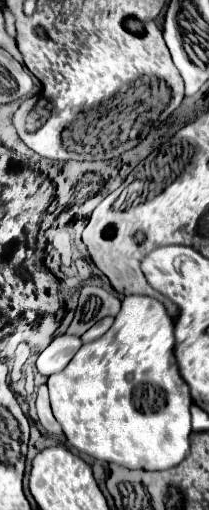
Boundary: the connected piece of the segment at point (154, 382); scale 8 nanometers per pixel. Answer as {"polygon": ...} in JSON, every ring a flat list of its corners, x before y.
{"polygon":[[128,295,122,299,122,309,110,331,92,343,84,343,60,373,48,377,54,417,76,449,100,461,146,471,176,467,188,455,192,397,190,387,178,373,172,329,174,323,158,299,148,295]]}

